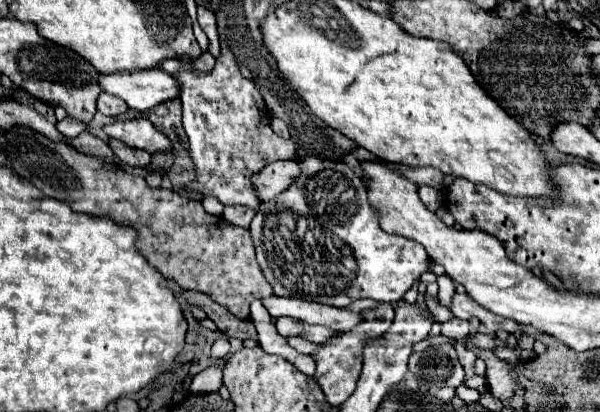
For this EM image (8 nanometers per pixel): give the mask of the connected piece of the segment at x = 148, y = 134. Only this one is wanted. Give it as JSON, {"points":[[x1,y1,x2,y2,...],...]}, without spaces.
{"points":[[134,118,134,120,126,120,126,122,106,124,104,132,110,138,118,138,132,148,140,148,150,154,166,152,172,148,168,136,162,134,160,130,156,130,148,118]]}

